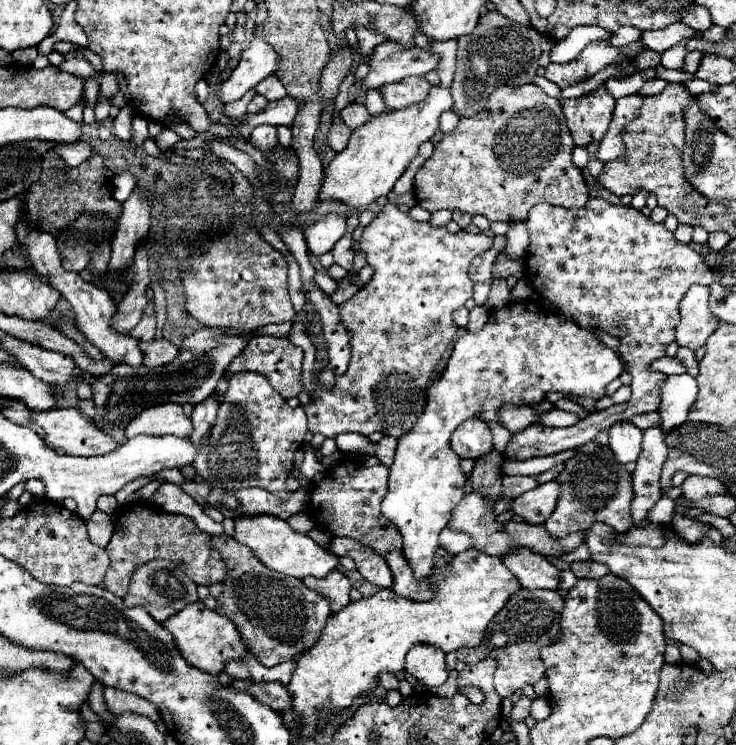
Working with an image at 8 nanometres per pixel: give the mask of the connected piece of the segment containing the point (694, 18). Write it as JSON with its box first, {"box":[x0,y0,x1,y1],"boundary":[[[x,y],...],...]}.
{"box":[683,6,713,32],"boundary":[[[691,6],[689,10],[683,10],[683,24],[697,32],[705,32],[707,28],[713,26],[711,14],[707,14],[707,10],[701,6]]]}

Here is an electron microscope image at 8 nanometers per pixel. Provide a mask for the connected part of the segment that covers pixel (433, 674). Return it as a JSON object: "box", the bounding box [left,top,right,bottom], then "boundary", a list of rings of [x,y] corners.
{"box":[405,646,449,686],"boundary":[[[413,646],[407,654],[405,672],[419,680],[423,686],[441,686],[449,672],[445,666],[445,654],[433,646]]]}

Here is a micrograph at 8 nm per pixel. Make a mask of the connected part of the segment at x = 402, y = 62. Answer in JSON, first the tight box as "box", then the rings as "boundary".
{"box":[351,40,439,98],"boundary":[[[387,40],[375,48],[371,58],[371,72],[365,78],[363,86],[353,84],[351,98],[357,96],[361,88],[379,88],[383,84],[399,82],[409,76],[425,76],[427,72],[435,70],[439,64],[439,56],[431,52],[429,46],[403,46],[399,42]]]}

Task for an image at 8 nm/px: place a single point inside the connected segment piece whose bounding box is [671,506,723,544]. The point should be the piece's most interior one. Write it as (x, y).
(689, 530)

